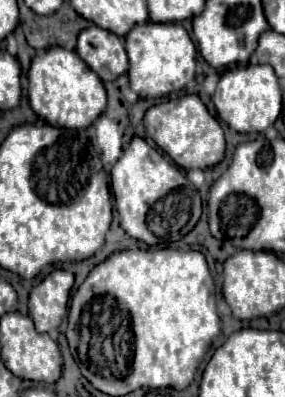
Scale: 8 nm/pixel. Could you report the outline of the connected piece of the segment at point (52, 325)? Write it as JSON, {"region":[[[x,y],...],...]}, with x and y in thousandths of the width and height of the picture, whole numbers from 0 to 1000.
{"region":[[[189,678],[105,733],[105,798],[140,839],[189,839],[239,788],[260,693],[232,678]]]}

